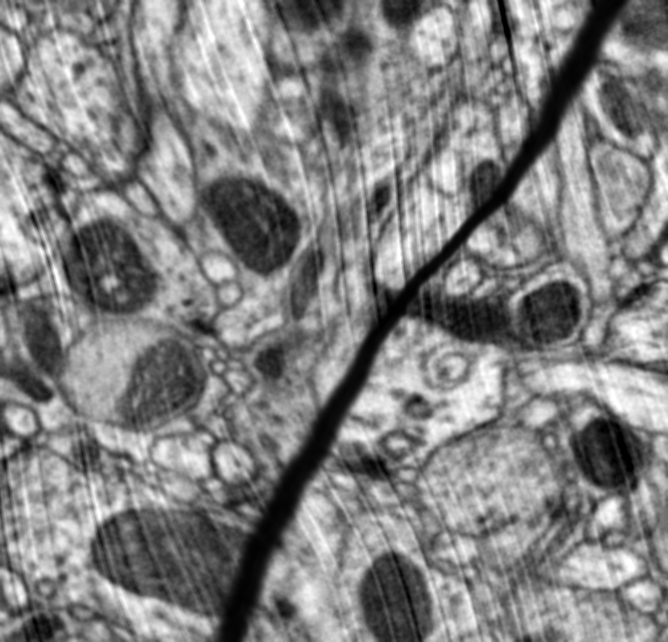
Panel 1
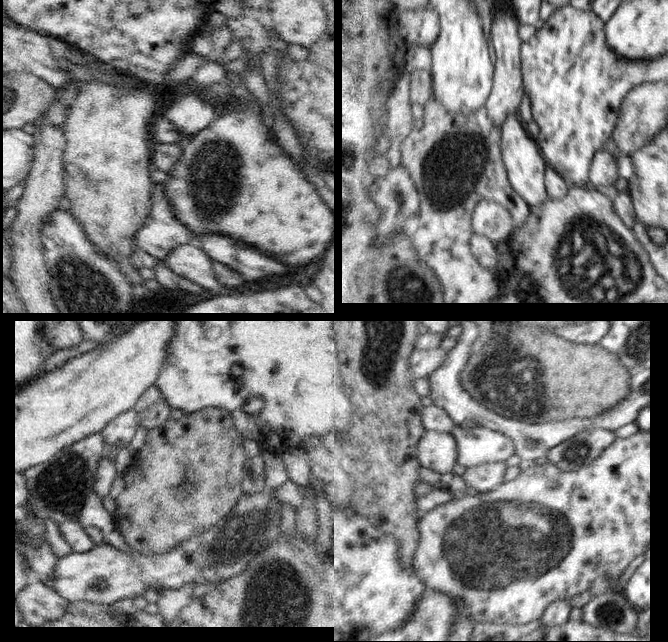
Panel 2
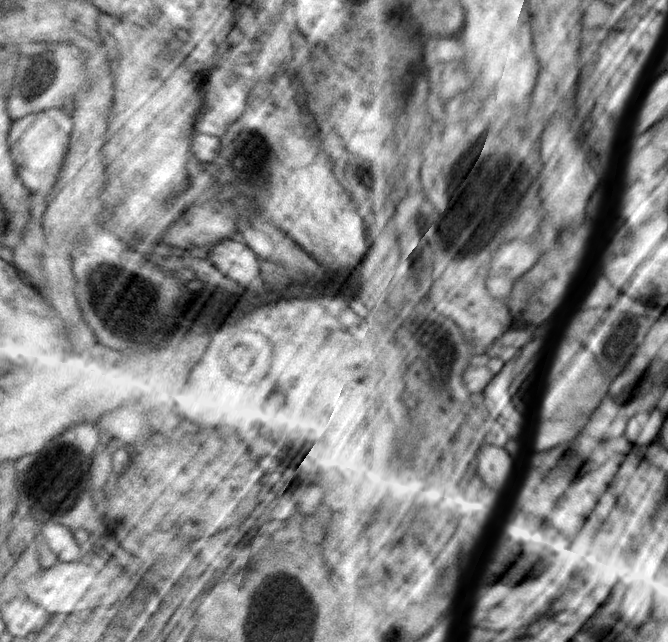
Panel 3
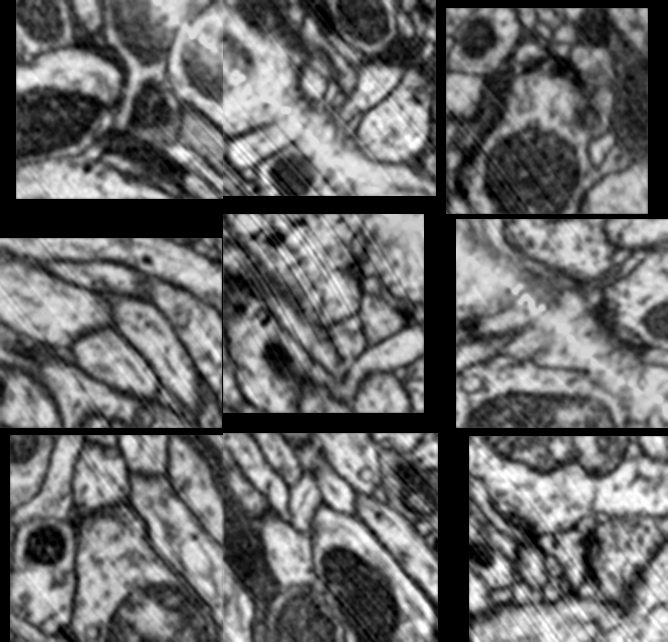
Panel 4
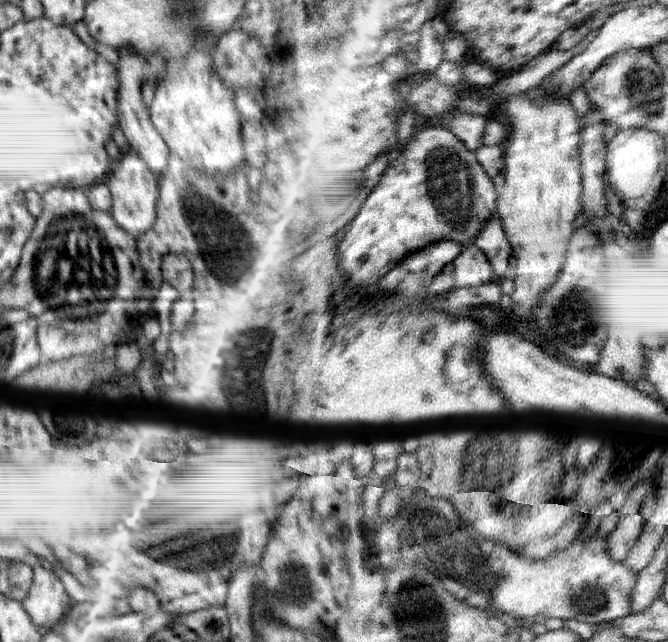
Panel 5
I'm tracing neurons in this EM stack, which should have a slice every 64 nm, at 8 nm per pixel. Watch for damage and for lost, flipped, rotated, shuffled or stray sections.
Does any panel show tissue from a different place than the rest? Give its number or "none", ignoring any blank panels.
4

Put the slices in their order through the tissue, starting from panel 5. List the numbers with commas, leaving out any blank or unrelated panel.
5, 2, 3, 1

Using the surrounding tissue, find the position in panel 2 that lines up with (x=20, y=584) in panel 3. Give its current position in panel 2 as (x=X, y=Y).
(x=35, y=573)

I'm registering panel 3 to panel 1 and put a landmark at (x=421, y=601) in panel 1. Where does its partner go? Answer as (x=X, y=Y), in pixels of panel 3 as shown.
(x=252, y=624)

